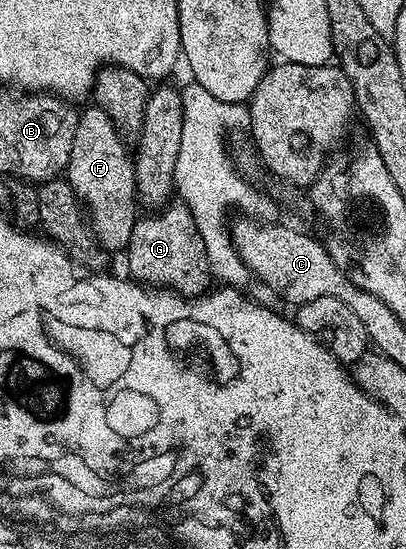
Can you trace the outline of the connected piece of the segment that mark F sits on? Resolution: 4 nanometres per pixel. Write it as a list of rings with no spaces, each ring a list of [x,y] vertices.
[[[90,105],[90,108],[79,114],[76,125],[76,137],[72,137],[72,157],[66,166],[64,177],[72,185],[72,189],[78,194],[78,198],[88,208],[90,226],[94,228],[94,238],[98,240],[104,251],[111,253],[125,252],[128,241],[132,237],[132,225],[136,218],[136,200],[138,190],[134,180],[134,159],[132,151],[125,147],[124,136],[118,126],[104,113],[97,105]]]

